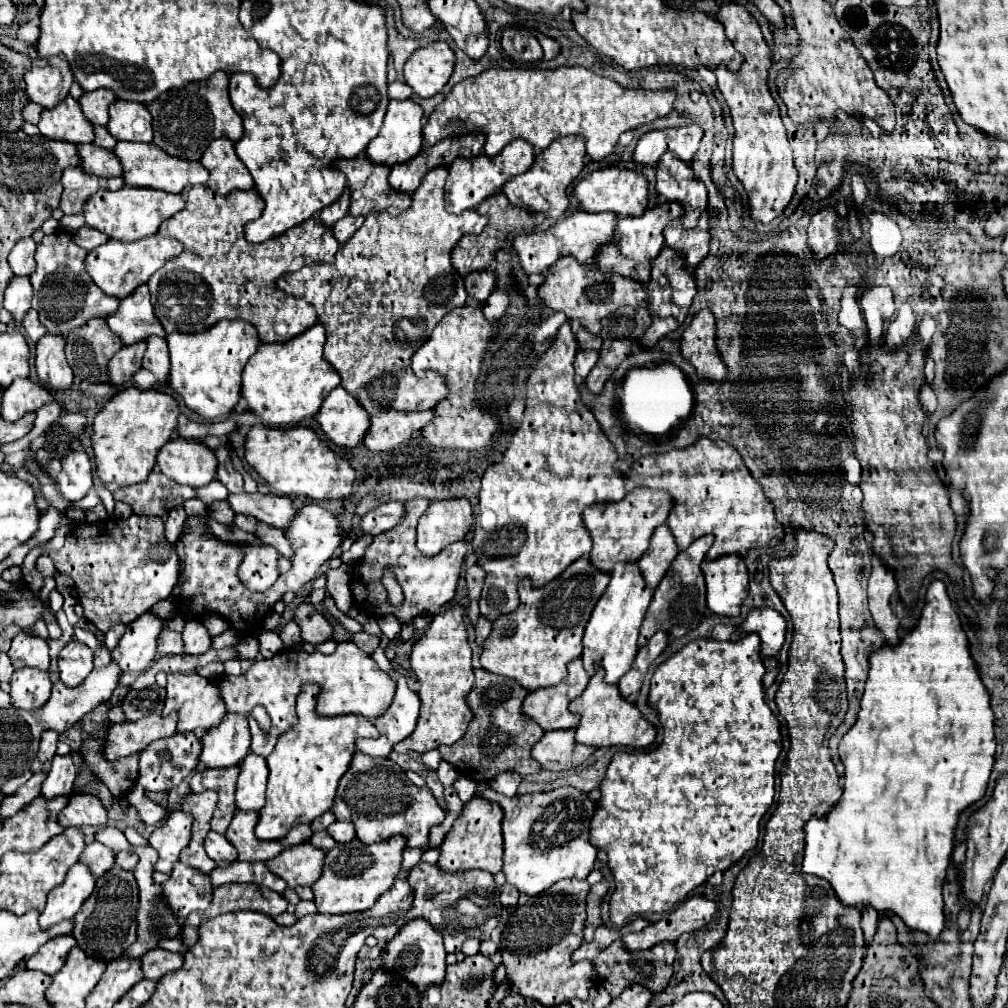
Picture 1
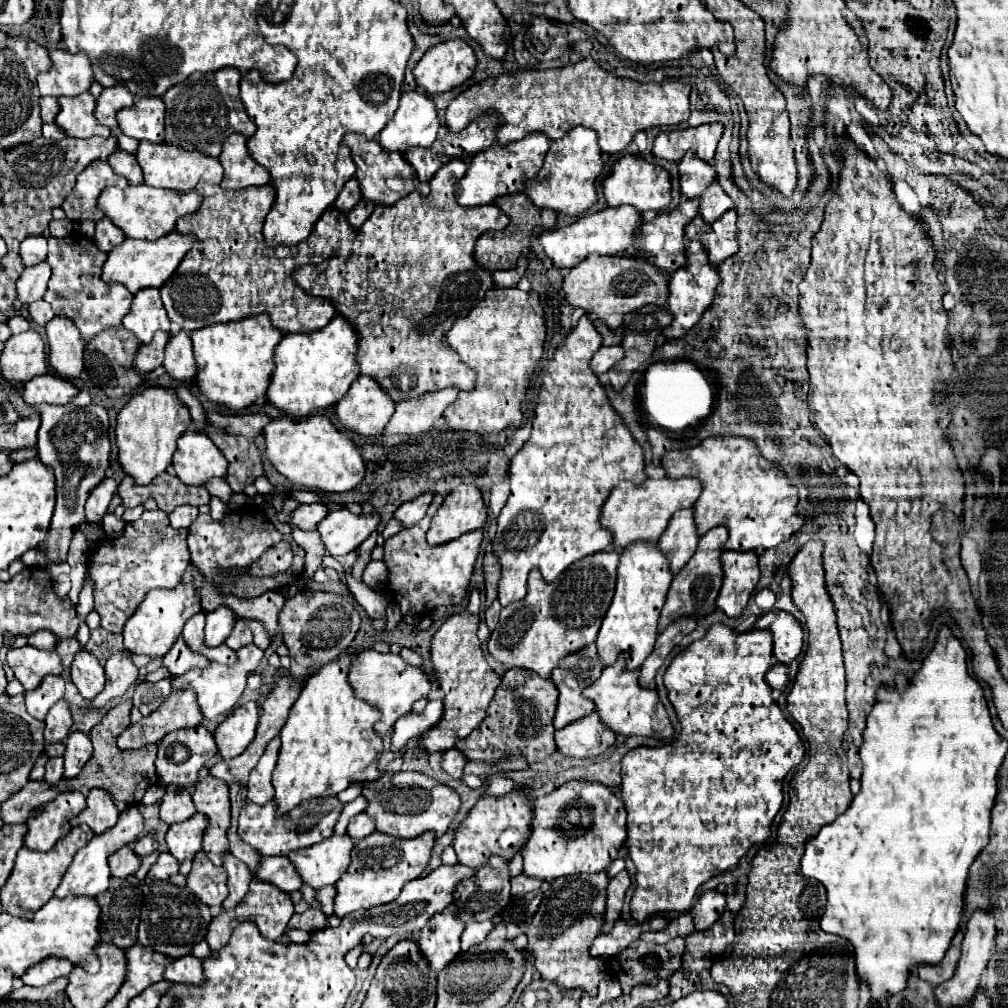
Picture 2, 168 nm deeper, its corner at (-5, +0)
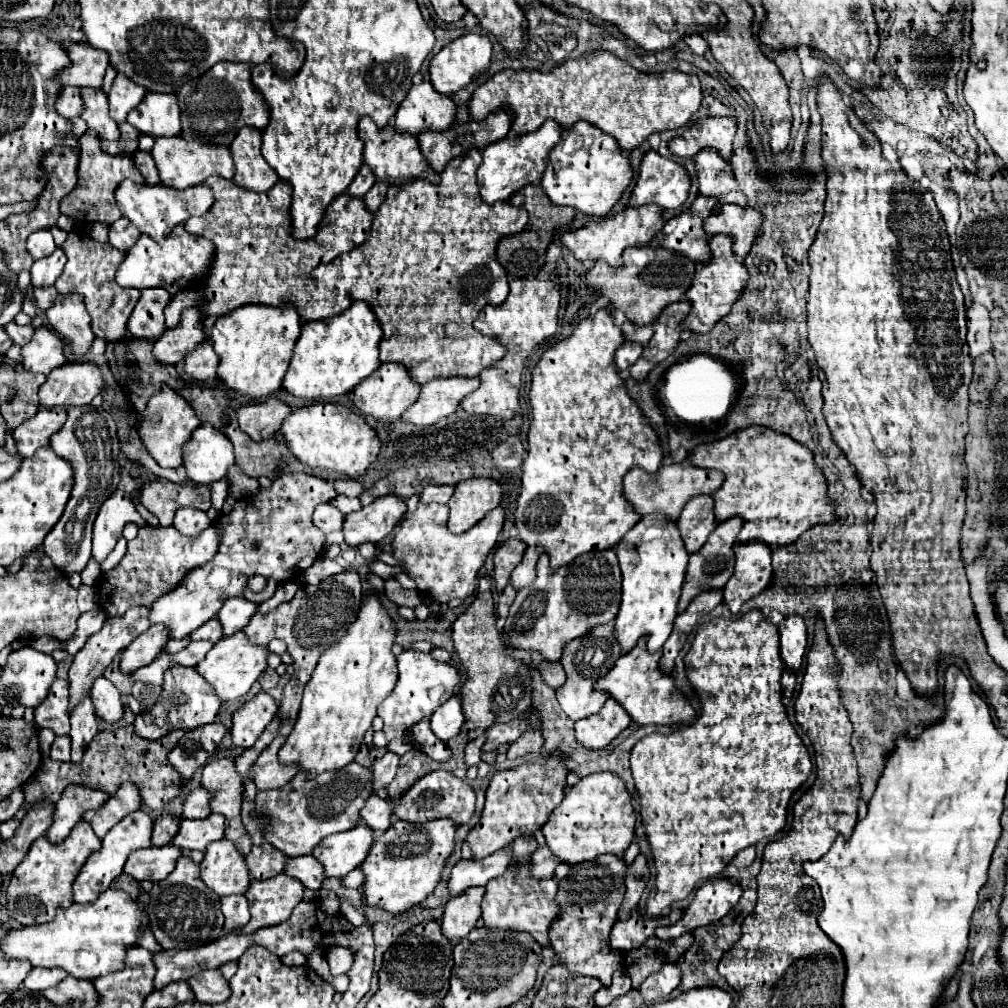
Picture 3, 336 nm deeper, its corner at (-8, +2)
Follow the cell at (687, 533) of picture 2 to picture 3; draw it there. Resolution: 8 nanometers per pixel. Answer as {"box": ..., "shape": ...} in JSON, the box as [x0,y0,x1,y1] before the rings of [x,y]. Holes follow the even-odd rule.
{"box":[677,494,717,554],"shape":[[[699,494],[693,500],[689,500],[677,520],[677,526],[683,536],[687,552],[689,554],[697,552],[717,526],[713,512],[713,498],[709,494]]]}

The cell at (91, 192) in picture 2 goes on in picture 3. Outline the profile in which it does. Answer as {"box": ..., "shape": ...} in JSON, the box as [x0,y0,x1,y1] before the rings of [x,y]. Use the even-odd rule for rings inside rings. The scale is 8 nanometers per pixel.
{"box":[59,130,137,224],"shape":[[[87,130],[81,138],[79,138],[79,164],[77,164],[77,186],[61,200],[59,210],[61,214],[79,220],[79,222],[105,222],[105,224],[113,224],[115,220],[119,220],[123,214],[117,208],[117,204],[113,206],[113,192],[117,190],[117,186],[125,180],[137,174],[135,162],[131,154],[107,154],[101,148],[101,140],[95,134],[95,130]]]}

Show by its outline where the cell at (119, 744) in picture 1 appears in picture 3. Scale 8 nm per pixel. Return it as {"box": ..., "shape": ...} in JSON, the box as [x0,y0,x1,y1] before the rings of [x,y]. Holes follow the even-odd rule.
{"box":[135,664,221,740],"shape":[[[171,664],[171,668],[165,672],[161,696],[163,698],[159,698],[157,704],[141,710],[141,714],[137,714],[135,718],[135,732],[147,740],[163,738],[173,730],[193,730],[211,724],[215,722],[215,716],[221,708],[221,700],[207,684],[207,680],[203,680],[203,676],[195,668],[185,668],[181,664]]]}

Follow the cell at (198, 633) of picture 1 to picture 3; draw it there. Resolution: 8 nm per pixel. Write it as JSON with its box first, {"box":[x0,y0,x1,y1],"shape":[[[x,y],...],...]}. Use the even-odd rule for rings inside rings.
{"box":[217,598,259,636],"shape":[[[235,598],[235,600],[225,600],[223,608],[219,610],[217,620],[223,626],[223,634],[231,636],[235,630],[241,630],[249,624],[251,616],[257,612],[259,604],[251,604],[249,600]]]}

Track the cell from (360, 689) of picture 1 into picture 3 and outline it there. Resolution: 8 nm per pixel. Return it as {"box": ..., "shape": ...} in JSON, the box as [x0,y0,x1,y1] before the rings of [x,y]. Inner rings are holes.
{"box":[377,650,461,740],"shape":[[[405,650],[399,660],[399,680],[395,684],[391,694],[379,705],[377,714],[383,719],[382,730],[389,740],[395,738],[407,738],[411,728],[421,722],[429,720],[431,714],[447,702],[451,696],[455,696],[455,688],[461,680],[461,674],[455,666],[447,662],[435,660],[431,654],[417,652],[417,650]]]}

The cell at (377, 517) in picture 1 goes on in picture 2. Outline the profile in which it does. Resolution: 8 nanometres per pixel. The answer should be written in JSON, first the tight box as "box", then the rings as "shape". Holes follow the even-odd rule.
{"box":[392,492,434,528],"shape":[[[430,492],[430,494],[418,496],[418,498],[414,498],[414,500],[408,500],[408,502],[404,502],[404,504],[394,512],[392,518],[400,520],[404,528],[414,526],[416,522],[420,522],[420,518],[424,518],[424,514],[426,514],[426,510],[428,510],[428,502],[432,502],[432,498],[434,498],[434,494]]]}

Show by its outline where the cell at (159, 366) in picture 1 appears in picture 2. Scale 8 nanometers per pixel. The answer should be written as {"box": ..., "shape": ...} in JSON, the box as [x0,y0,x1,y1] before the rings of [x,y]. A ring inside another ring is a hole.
{"box":[164,330,196,382],"shape":[[[184,330],[170,336],[166,344],[166,358],[164,358],[166,372],[178,382],[190,382],[196,374],[196,362],[192,354],[192,340]]]}

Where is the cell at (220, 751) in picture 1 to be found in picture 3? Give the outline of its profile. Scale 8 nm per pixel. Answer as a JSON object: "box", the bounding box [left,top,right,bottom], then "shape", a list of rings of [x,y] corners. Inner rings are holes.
{"box":[231,692,277,748],"shape":[[[259,692],[253,700],[245,702],[233,714],[231,736],[235,746],[251,748],[265,730],[265,726],[275,718],[275,714],[277,714],[277,702],[267,692]]]}

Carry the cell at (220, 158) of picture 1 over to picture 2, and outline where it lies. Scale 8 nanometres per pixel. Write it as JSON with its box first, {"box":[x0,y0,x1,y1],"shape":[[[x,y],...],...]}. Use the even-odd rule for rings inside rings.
{"box":[218,134,268,190],"shape":[[[232,134],[224,142],[218,160],[224,168],[224,178],[220,182],[222,190],[240,190],[248,186],[268,184],[268,172],[262,166],[256,166],[256,162],[252,162],[246,150],[246,138],[240,134]]]}

